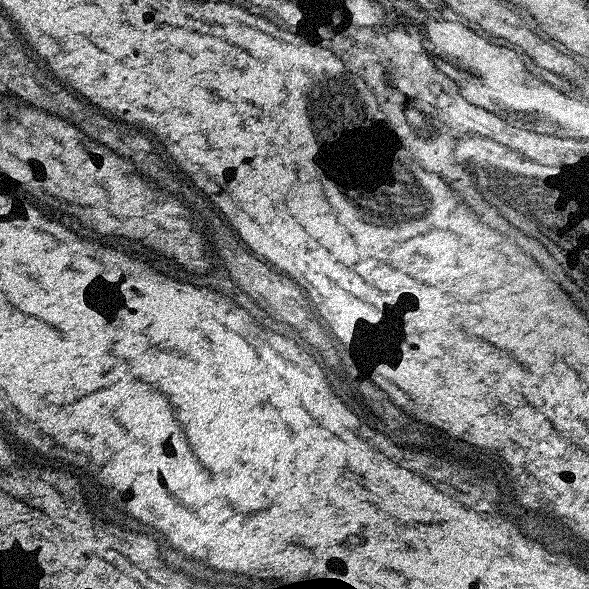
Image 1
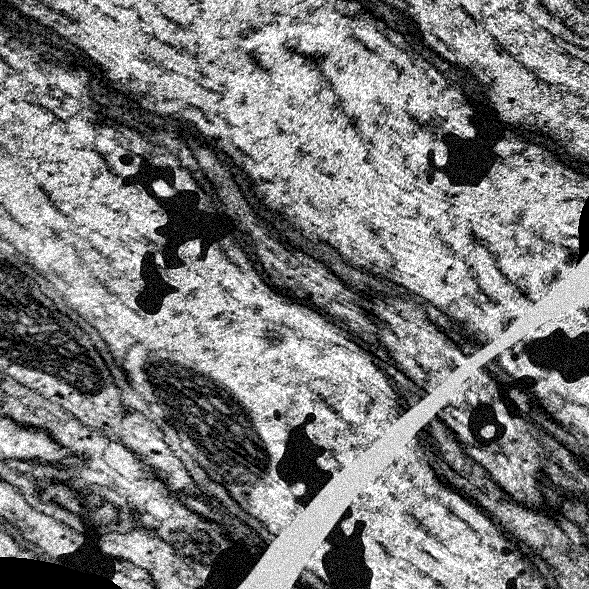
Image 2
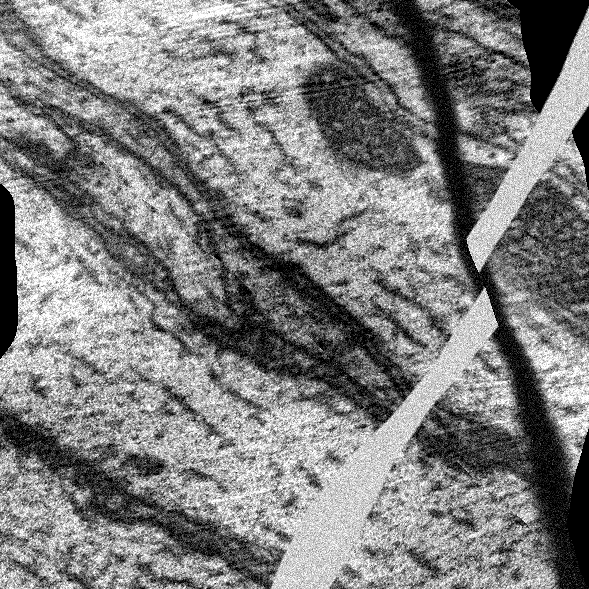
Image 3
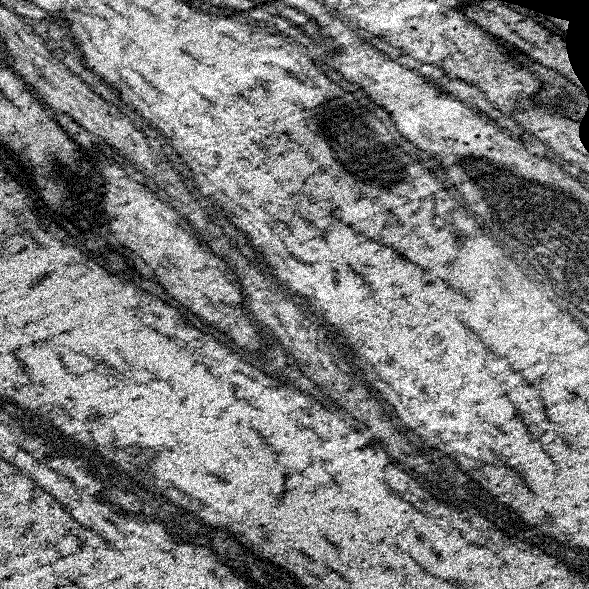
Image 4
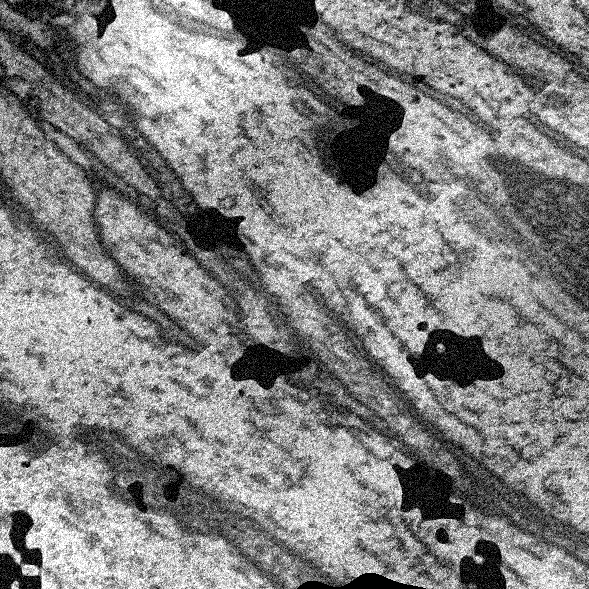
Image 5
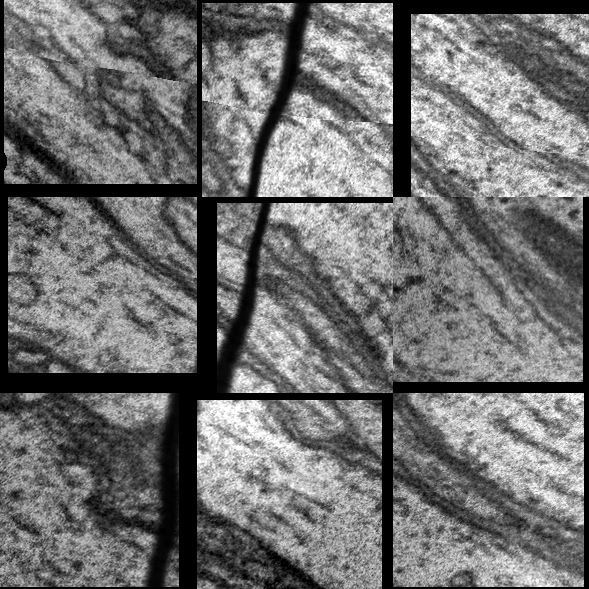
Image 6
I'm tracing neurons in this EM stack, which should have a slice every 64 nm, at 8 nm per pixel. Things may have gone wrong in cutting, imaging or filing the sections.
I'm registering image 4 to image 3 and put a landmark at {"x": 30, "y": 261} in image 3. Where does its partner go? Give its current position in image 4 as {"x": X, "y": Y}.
{"x": 2, "y": 257}

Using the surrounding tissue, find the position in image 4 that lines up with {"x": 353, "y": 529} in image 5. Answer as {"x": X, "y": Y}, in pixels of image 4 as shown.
{"x": 338, "y": 540}

